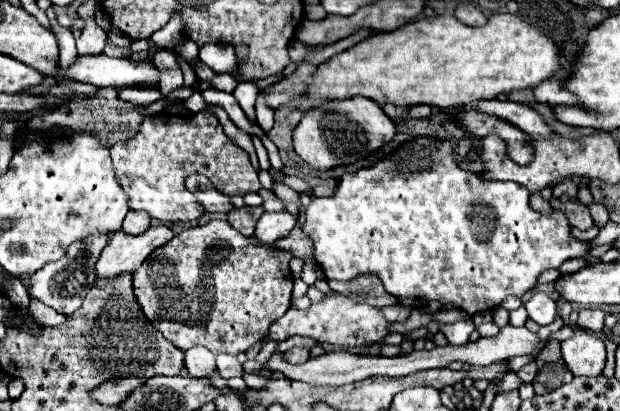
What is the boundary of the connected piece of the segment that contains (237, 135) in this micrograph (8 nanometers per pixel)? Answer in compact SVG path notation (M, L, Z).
M209 104L207 108L205 108L207 112L211 112L211 114L215 114L217 118L219 118L219 122L221 122L221 126L223 126L223 130L225 130L225 134L239 146L239 148L243 148L249 156L251 156L251 164L255 168L256 171L260 170L258 158L255 152L255 148L253 148L253 140L251 140L251 136L249 134L245 134L243 130L239 130L233 122L231 122L231 118L227 116L227 112L223 110L223 108L219 108L219 106L213 106L213 104Z

